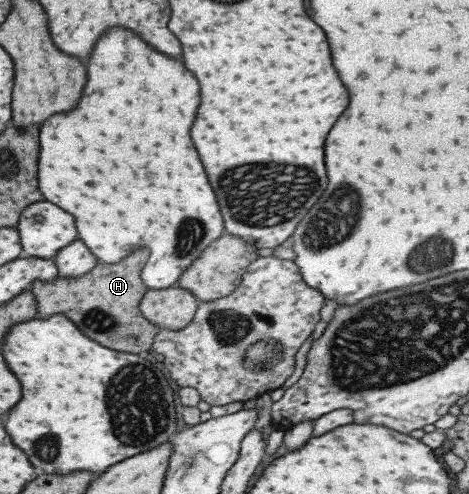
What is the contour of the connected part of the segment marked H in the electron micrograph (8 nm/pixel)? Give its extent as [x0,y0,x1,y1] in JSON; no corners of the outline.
[29,249,158,355]

